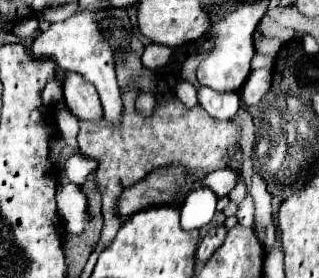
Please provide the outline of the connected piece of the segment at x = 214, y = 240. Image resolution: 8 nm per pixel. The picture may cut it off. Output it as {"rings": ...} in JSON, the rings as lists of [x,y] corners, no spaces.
{"rings":[[[213,227],[209,229],[209,233],[203,237],[203,241],[199,243],[199,249],[197,249],[197,259],[199,261],[207,261],[211,259],[211,255],[217,251],[217,247],[221,247],[221,243],[225,241],[225,235],[227,235],[227,227]]]}

